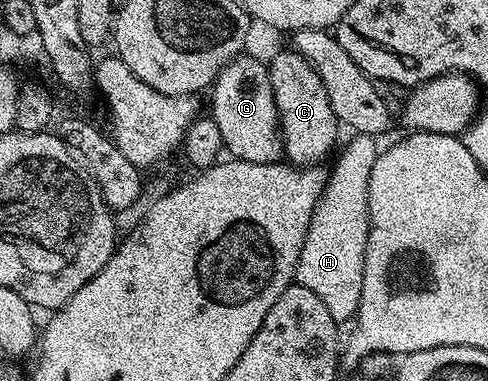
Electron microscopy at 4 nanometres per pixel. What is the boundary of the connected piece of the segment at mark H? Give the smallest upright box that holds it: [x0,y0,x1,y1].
[294,134,377,324]

